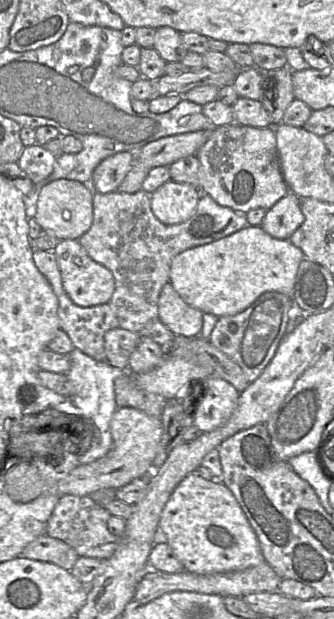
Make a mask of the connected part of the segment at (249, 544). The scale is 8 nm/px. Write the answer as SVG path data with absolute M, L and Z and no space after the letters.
M185 476L174 488L158 522L154 543L167 542L184 570L195 574L244 570L264 562L255 531L221 481Z

